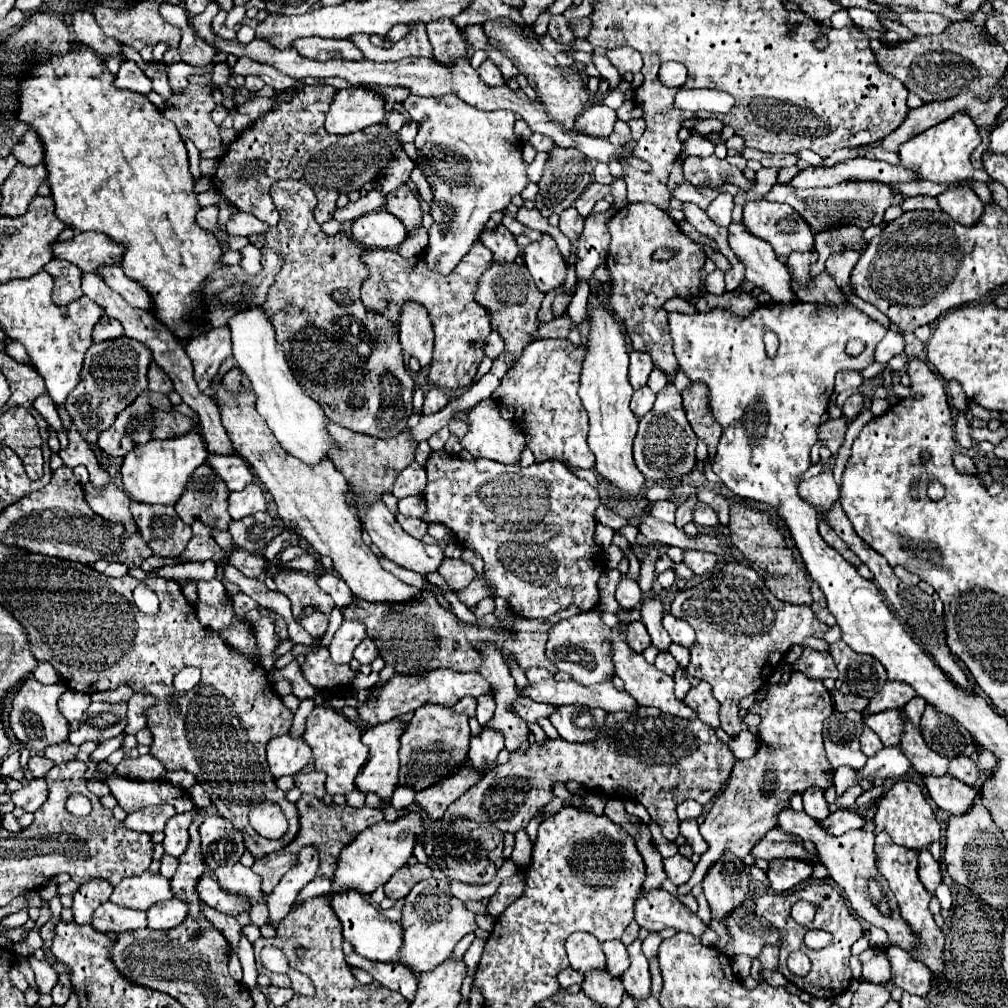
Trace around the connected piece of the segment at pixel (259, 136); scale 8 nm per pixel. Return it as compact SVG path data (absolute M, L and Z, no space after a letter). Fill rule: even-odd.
M301 86L299 92L293 94L291 102L281 104L279 110L271 110L265 116L261 116L257 122L253 122L247 130L237 136L237 140L231 144L229 154L223 154L213 178L213 186L233 204L237 206L239 212L247 212L257 216L259 220L267 223L269 226L275 226L280 220L280 214L273 204L270 196L271 183L281 180L281 178L297 178L307 182L313 192L317 194L317 208L315 208L315 220L319 224L327 222L333 212L335 212L335 202L341 192L351 192L361 188L365 182L377 180L387 166L381 166L381 160L391 160L393 150L397 150L401 144L397 140L397 134L393 134L385 124L375 124L369 128L363 128L361 132L355 134L345 134L345 136L329 136L321 124L321 104L329 104L333 100L335 88L331 86ZM331 148L337 148L339 158L331 160ZM383 150L389 150L391 154L385 156L381 154Z

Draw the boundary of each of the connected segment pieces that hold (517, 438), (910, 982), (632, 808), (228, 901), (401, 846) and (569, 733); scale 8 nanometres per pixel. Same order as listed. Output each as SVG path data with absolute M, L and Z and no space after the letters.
M487 398L487 400L479 402L475 408L471 408L467 420L469 420L469 432L461 440L461 446L467 452L471 452L475 458L487 458L487 460L495 460L499 464L509 464L509 466L519 464L521 452L525 450L525 434L521 434L521 430L517 428L515 422L503 420L499 416L499 408L491 398Z
M899 946L885 948L885 954L889 956L889 962L891 962L891 972L893 972L891 982L909 994L927 996L933 980L933 974L929 972L929 968L923 962L913 960Z
M624 800L624 806L628 814L638 817L643 823L649 825L651 817L642 804L635 802L635 800Z
M205 874L205 876L199 880L197 892L199 892L201 900L203 900L207 906L211 906L211 908L215 908L215 910L219 910L219 912L223 912L223 914L239 916L241 912L249 912L249 910L251 910L249 900L225 892L225 890L217 884L217 880L213 880L211 874Z
M419 812L405 814L395 822L379 822L373 828L363 830L353 842L349 842L337 860L337 872L333 876L333 892L347 892L353 888L355 892L371 894L375 888L383 886L413 854L413 846L423 832L423 818Z
M579 704L557 706L551 724L557 728L559 736L567 742L589 742L595 740L599 726L605 722L605 712L597 708L581 708Z

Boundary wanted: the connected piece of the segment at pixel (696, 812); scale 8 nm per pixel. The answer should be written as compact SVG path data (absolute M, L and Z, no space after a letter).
M685 800L677 806L677 814L679 814L679 820L687 820L687 818L699 818L703 812L701 804L697 804L695 800Z

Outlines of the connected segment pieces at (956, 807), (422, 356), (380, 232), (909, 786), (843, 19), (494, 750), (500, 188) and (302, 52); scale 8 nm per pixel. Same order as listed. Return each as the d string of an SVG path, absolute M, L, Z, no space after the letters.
M945 774L945 776L921 776L929 796L935 800L935 804L941 810L947 810L949 814L961 816L965 814L971 804L977 800L977 794L971 786L959 782L957 778Z
M403 304L399 320L399 340L407 354L415 356L421 366L429 366L433 354L433 326L421 304Z
M387 210L371 212L353 222L353 238L365 248L383 248L395 250L405 238L407 228Z
M897 782L879 802L875 814L875 832L887 832L895 844L905 846L909 850L929 848L935 840L939 840L939 824L935 820L933 808L927 804L921 788L913 782Z
M840 9L839 11L835 12L831 18L831 25L834 28L843 28L843 27L853 27L857 28L855 24L853 24L852 20L849 18L847 9Z
M483 728L479 734L471 736L471 750L469 750L469 758L475 766L485 766L489 762L493 762L499 754L499 750L503 750L503 736L501 732L493 732L493 728Z
M407 96L405 110L417 122L417 160L427 178L433 202L429 246L425 262L429 270L449 274L479 240L485 222L495 210L505 210L515 194L527 186L527 164L521 158L521 140L513 132L515 114L509 110L479 110L459 96L419 98Z
M305 38L295 40L293 48L303 58L313 60L331 60L331 58L345 58L345 60L361 60L361 50L349 40L327 40L327 38Z

